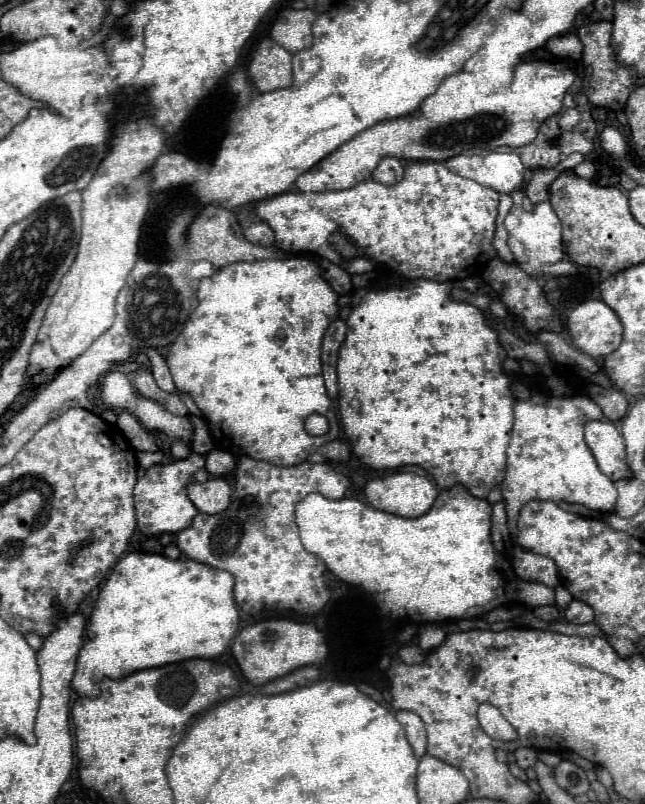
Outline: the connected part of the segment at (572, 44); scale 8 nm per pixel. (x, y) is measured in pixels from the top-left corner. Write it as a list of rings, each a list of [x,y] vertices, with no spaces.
[[[567,33],[563,37],[555,37],[547,43],[547,49],[557,55],[557,57],[569,57],[573,61],[579,61],[581,59],[581,51],[583,51],[583,45],[581,41],[577,39],[577,35],[573,33]]]

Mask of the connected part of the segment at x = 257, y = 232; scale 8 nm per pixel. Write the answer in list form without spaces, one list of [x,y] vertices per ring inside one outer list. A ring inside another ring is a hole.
[[[263,221],[253,223],[253,225],[247,227],[243,233],[245,233],[245,239],[251,241],[251,243],[255,243],[255,245],[267,247],[267,245],[273,245],[273,241],[275,241],[271,227],[269,227],[267,223],[263,223]]]

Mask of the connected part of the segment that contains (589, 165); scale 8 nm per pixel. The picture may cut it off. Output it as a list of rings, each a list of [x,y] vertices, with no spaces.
[[[583,161],[583,163],[577,165],[573,171],[575,171],[579,177],[591,179],[591,177],[595,177],[595,173],[597,173],[597,163],[595,163],[595,161]]]

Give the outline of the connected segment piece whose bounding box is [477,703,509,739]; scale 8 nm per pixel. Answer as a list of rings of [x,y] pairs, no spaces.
[[[483,703],[477,711],[477,717],[479,717],[479,725],[483,727],[483,731],[493,737],[493,739],[499,739],[499,727],[505,727],[509,725],[509,721],[505,721],[505,717],[501,715],[501,711],[489,703]]]

